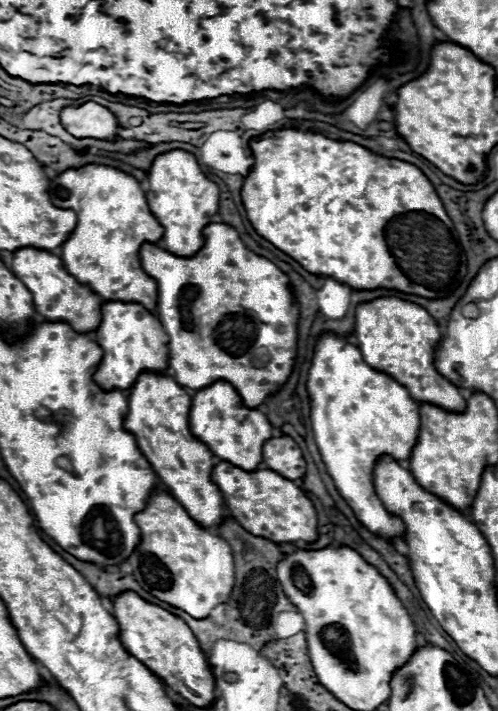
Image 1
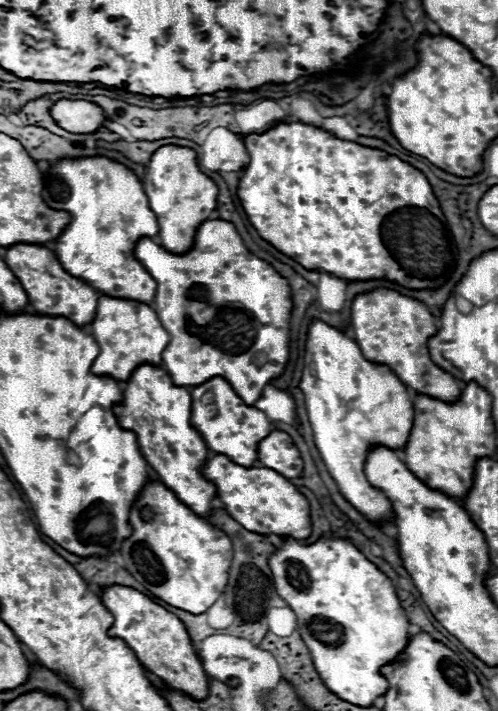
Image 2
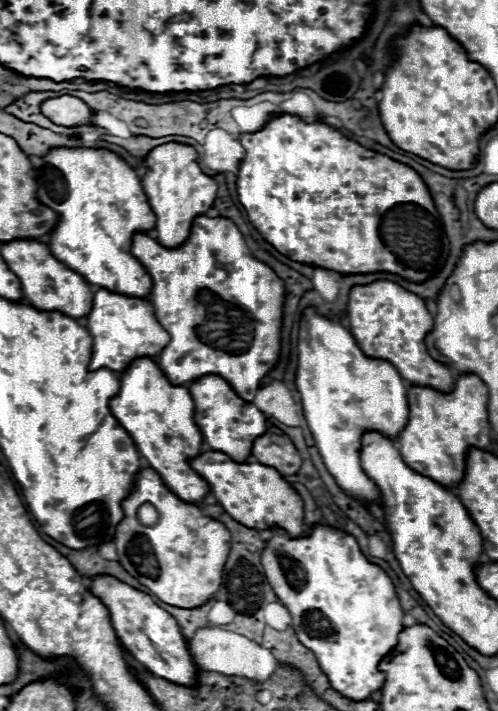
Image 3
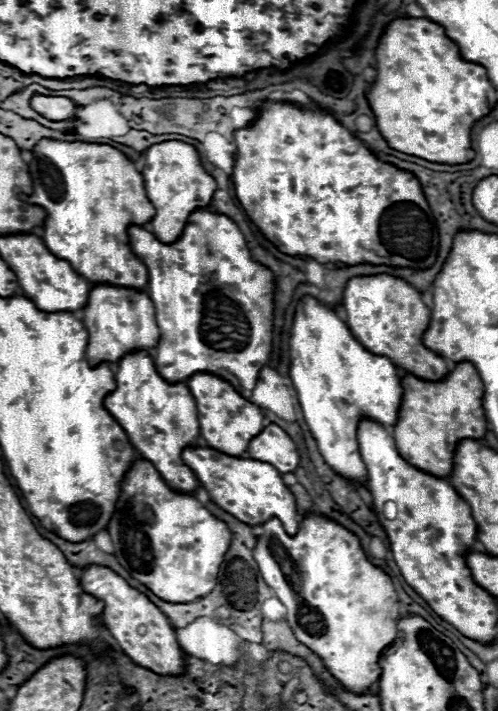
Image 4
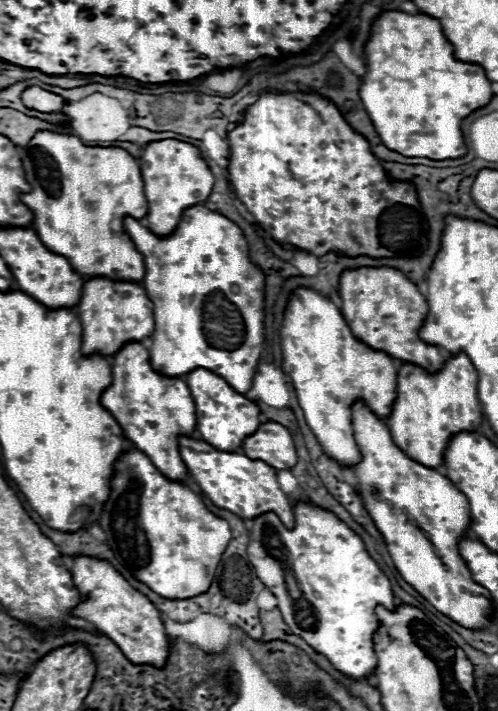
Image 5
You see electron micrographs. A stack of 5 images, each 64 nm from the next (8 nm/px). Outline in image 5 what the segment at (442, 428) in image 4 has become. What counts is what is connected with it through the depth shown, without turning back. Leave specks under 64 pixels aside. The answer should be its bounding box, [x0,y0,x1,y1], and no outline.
[386,352,482,468]

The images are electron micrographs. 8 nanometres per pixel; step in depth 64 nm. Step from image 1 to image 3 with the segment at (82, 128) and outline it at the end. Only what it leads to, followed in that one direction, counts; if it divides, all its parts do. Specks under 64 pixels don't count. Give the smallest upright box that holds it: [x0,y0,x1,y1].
[42,96,92,126]

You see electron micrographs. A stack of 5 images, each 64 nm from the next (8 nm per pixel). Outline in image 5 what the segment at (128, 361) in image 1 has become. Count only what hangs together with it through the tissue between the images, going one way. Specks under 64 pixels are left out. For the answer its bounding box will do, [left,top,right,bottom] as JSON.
[78,278,152,356]

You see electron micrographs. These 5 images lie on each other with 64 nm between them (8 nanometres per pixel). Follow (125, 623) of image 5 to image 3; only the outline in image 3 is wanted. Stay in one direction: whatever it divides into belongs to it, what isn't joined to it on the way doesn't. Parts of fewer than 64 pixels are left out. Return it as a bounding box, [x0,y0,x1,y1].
[92,576,196,686]

